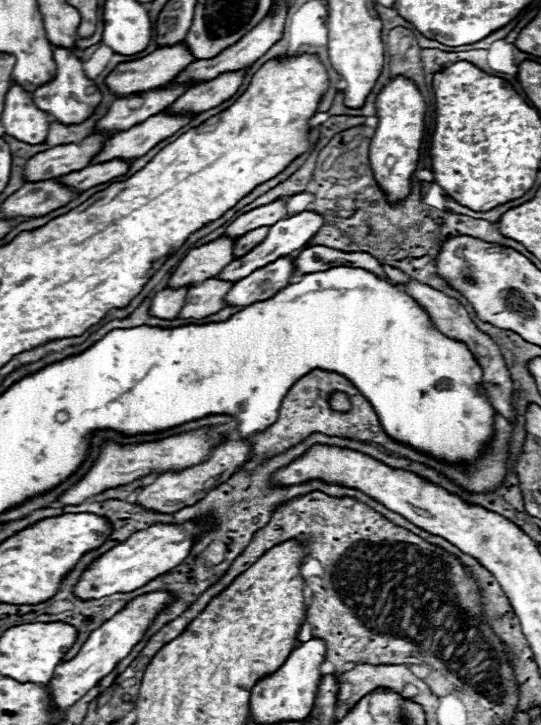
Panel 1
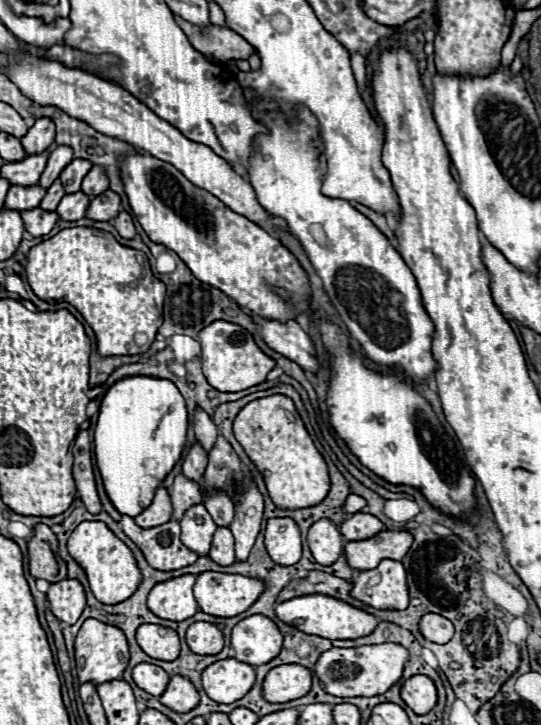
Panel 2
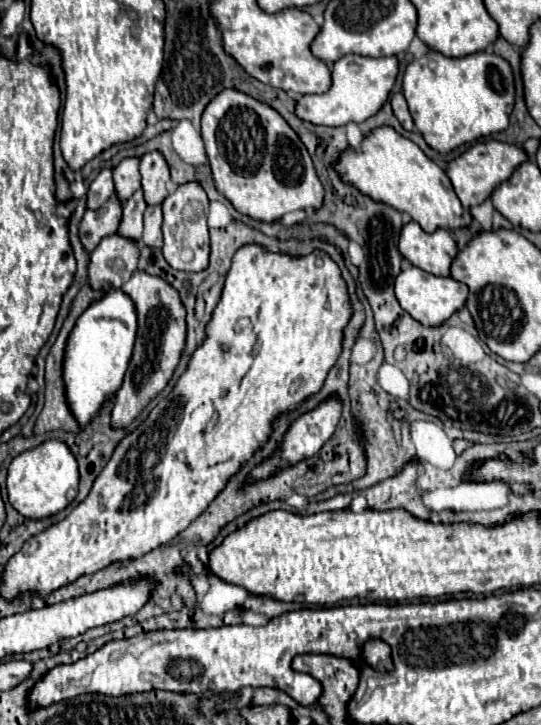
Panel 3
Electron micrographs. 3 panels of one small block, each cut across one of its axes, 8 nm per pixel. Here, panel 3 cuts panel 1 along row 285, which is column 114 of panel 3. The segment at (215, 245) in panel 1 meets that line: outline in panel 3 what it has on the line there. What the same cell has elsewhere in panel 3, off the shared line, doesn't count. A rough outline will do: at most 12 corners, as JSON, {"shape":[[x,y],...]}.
{"shape":[[126,158],[112,170],[120,202],[140,188],[138,158]]}

